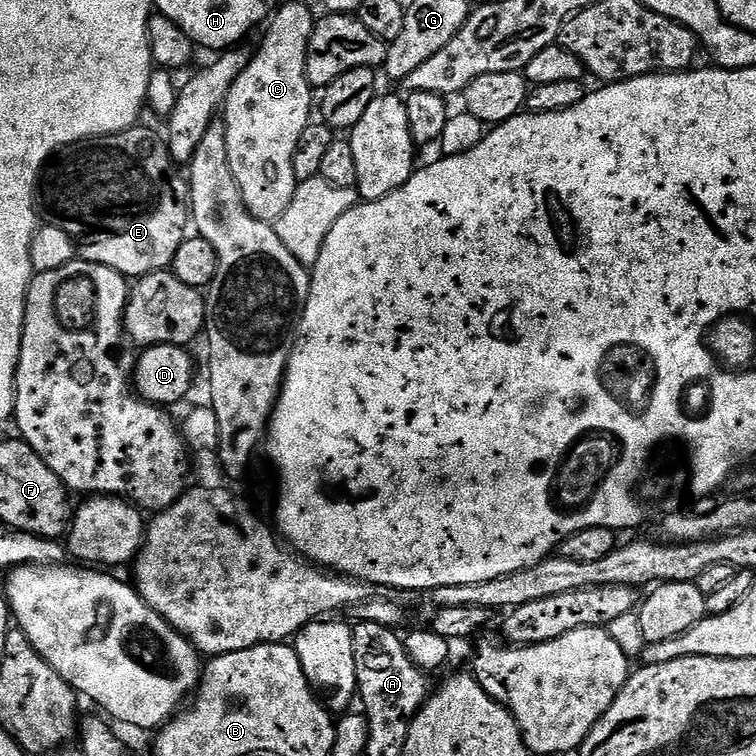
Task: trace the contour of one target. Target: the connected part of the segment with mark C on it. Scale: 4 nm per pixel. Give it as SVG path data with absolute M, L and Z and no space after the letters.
M281 3L263 29L265 32L260 40L260 49L249 59L246 70L238 74L224 100L222 119L226 134L226 154L230 154L230 170L234 170L234 178L238 182L238 190L242 190L244 205L248 207L250 214L254 214L254 218L259 220L275 222L282 210L290 206L290 198L294 198L298 183L294 178L292 161L294 146L298 146L302 130L306 130L314 116L314 89L308 83L306 54L308 39L316 22L317 17L312 16L306 5Z

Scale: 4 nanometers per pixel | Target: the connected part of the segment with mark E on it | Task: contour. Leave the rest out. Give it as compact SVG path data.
M143 126L115 132L112 136L94 136L60 149L40 173L38 212L43 223L58 226L58 230L70 234L79 259L110 266L110 270L118 270L129 278L171 269L178 246L182 246L190 232L188 181L168 152L165 137Z

